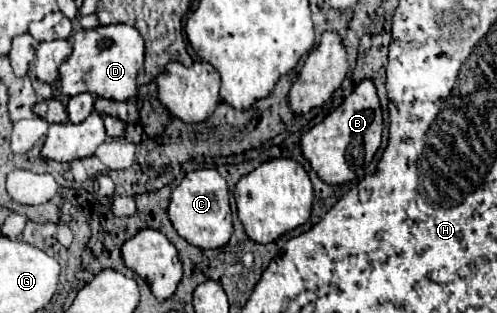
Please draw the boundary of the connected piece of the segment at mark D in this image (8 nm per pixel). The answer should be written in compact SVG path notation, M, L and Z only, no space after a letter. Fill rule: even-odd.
M99 25L95 29L81 29L75 33L73 53L59 67L61 91L69 97L79 93L93 93L113 101L131 99L137 93L137 73L143 67L143 55L145 43L135 27Z

